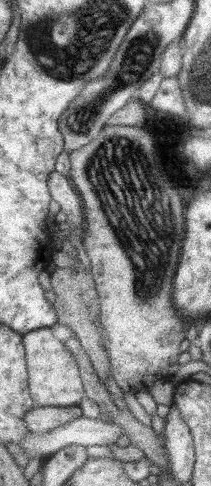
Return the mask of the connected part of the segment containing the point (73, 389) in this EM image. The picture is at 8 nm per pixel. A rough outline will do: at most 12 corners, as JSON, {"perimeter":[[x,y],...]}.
{"perimeter":[[52,329],[23,335],[36,405],[79,404],[76,358]]}

